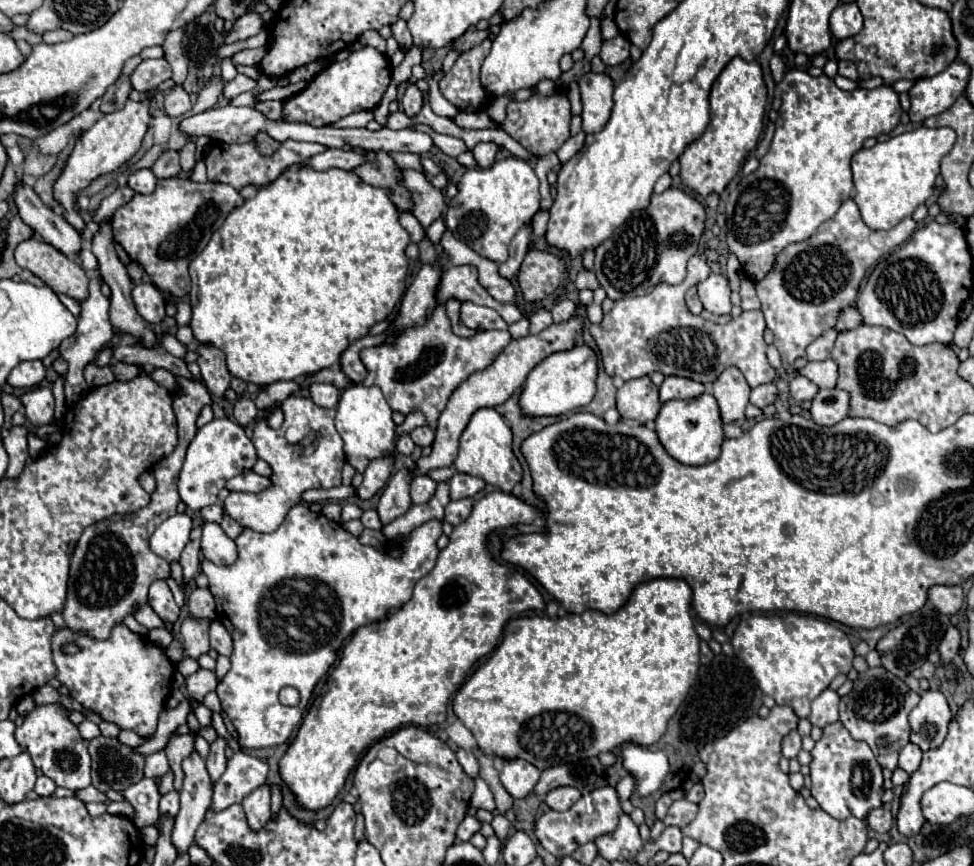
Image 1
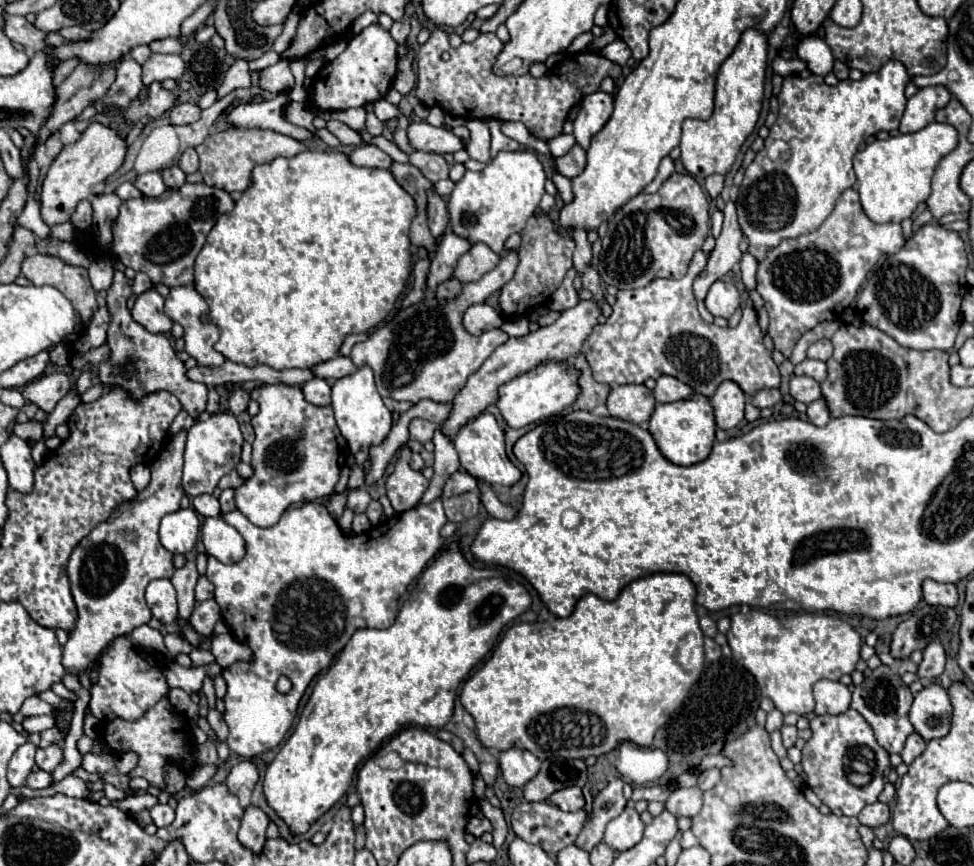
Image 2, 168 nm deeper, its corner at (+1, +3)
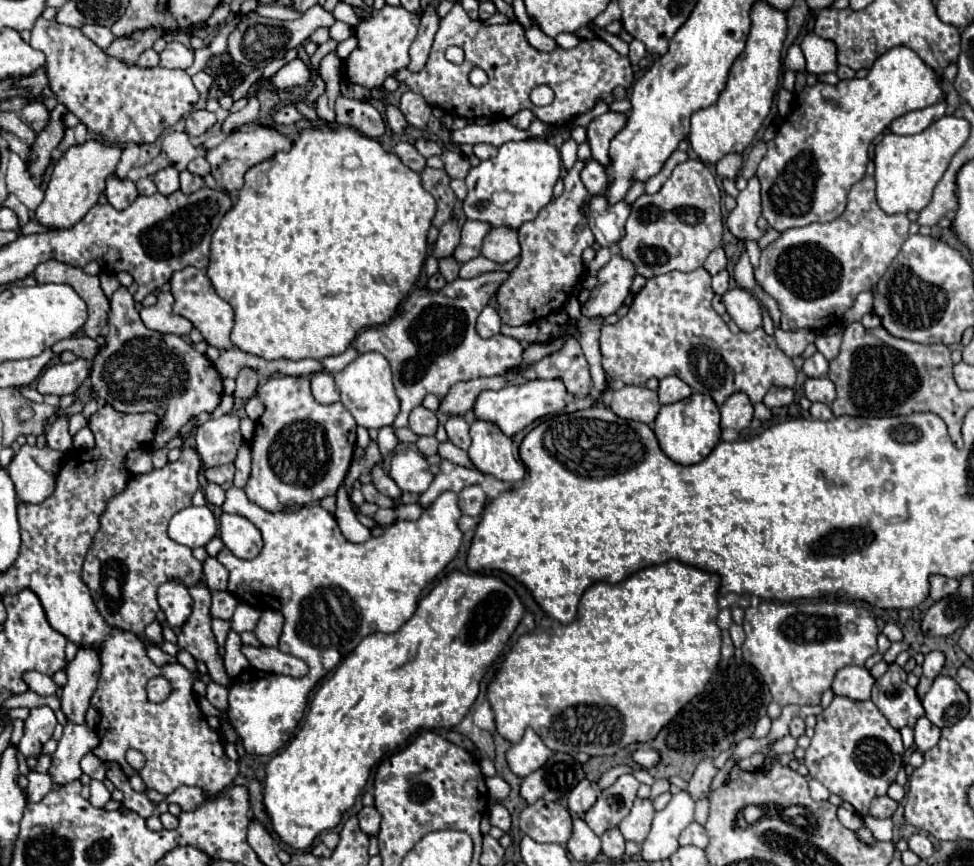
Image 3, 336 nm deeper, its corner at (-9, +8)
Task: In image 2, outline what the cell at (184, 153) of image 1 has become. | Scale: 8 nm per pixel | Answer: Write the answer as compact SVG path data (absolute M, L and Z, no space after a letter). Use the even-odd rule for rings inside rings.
M186 148L178 160L178 166L186 172L186 174L192 174L198 170L198 154L194 148Z

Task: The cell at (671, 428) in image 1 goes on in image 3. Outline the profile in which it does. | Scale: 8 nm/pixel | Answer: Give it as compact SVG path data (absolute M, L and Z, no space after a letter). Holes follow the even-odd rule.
M692 393L688 399L682 399L678 403L662 405L656 425L654 425L654 435L660 443L660 449L676 463L680 465L694 465L700 463L710 455L710 451L716 447L720 441L720 411L718 405L710 395L704 393Z

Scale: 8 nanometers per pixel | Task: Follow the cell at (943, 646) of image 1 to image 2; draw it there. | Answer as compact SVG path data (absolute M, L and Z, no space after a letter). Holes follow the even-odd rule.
M930 642L924 650L924 660L918 666L918 676L924 678L938 678L944 672L946 652L940 642Z

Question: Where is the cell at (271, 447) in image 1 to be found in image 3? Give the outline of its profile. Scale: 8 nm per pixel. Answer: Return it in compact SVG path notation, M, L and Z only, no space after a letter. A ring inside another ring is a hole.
M272 376L270 379L266 379L262 385L258 385L258 391L256 395L262 399L262 403L266 405L262 417L256 421L256 429L254 429L254 437L252 437L252 473L250 473L250 479L246 483L246 495L252 503L256 503L258 507L266 509L266 511L284 511L284 509L290 509L290 507L300 507L300 505L306 505L306 503L318 503L322 497L328 497L332 493L338 491L338 487L342 485L344 481L344 475L350 467L350 461L352 461L352 453L354 453L354 445L356 445L356 421L354 417L350 415L350 411L342 405L342 403L332 403L332 405L322 405L318 401L314 401L312 393L310 393L310 381L304 376Z

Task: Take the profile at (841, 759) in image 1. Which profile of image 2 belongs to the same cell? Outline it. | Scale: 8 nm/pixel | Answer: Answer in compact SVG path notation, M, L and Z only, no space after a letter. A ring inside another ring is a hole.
M846 710L838 716L816 716L810 720L810 728L812 738L802 748L808 786L836 816L858 816L866 804L878 800L888 782L888 752L878 746L868 722L856 710Z

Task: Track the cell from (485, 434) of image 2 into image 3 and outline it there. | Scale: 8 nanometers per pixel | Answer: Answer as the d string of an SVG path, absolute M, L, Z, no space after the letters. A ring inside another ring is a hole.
M474 421L470 425L470 437L472 445L468 455L478 471L508 483L522 481L526 469L514 459L512 439L502 435L496 425L488 421Z

